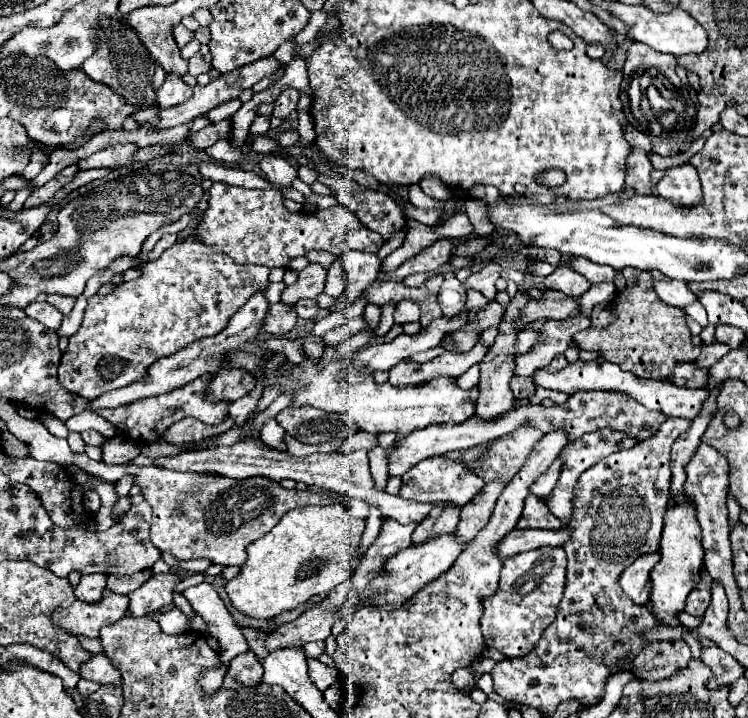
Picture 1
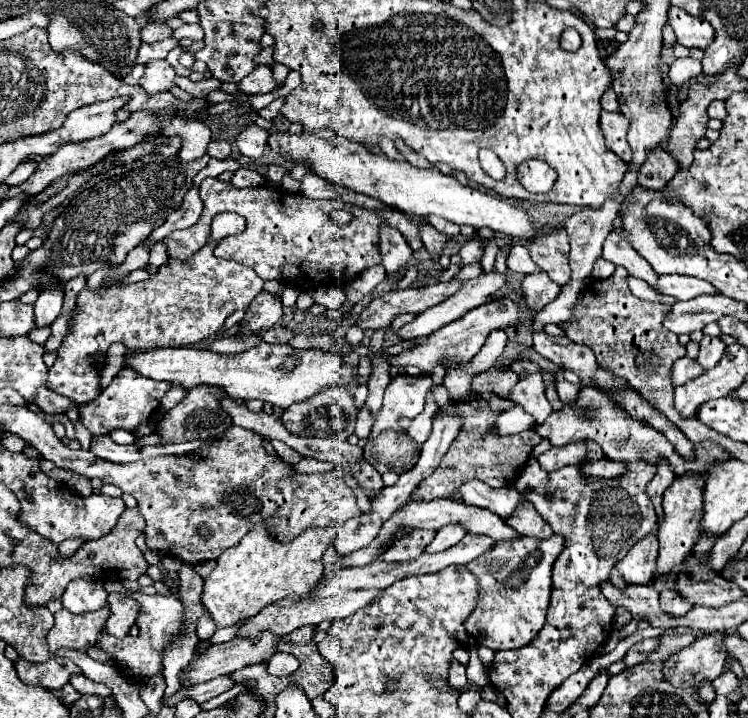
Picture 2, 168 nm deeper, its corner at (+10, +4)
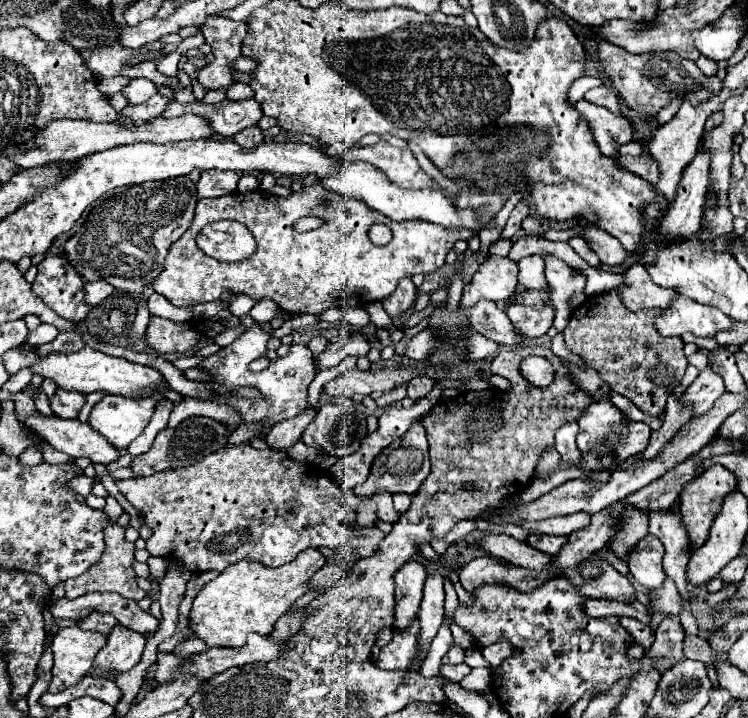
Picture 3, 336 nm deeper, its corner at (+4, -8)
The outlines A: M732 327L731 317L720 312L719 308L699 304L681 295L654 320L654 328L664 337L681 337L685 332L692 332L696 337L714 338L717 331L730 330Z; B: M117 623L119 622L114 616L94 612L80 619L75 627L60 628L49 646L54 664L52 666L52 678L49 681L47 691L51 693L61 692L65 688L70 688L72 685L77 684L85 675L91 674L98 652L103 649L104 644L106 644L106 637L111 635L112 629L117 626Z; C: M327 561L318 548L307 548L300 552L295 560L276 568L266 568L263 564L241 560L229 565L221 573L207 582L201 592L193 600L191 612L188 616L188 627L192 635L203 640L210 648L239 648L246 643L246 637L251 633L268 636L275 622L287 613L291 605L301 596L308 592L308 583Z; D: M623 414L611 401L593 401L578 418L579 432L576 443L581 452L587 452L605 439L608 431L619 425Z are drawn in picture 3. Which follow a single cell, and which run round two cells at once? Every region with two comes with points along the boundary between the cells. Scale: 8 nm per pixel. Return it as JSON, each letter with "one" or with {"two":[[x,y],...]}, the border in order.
{"A":"one","B":{"two":[[77,625],[82,629],[98,631],[106,636]]},"C":"one","D":"one"}

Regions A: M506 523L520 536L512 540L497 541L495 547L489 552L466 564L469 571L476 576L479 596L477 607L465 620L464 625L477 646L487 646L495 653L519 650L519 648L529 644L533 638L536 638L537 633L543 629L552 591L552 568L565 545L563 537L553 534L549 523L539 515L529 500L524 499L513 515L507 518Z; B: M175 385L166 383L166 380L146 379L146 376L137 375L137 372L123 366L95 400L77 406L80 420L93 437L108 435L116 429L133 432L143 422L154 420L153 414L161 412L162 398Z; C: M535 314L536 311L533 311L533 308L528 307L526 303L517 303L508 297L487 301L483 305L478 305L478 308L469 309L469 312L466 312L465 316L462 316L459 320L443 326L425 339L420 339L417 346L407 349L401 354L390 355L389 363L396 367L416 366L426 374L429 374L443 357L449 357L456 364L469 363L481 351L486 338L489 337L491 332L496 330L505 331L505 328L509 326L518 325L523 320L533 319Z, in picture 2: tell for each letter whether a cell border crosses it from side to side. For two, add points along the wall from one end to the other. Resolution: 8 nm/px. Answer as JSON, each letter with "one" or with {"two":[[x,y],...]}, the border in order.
{"A":{"two":[[520,535],[539,538],[553,535]]},"B":"one","C":"one"}

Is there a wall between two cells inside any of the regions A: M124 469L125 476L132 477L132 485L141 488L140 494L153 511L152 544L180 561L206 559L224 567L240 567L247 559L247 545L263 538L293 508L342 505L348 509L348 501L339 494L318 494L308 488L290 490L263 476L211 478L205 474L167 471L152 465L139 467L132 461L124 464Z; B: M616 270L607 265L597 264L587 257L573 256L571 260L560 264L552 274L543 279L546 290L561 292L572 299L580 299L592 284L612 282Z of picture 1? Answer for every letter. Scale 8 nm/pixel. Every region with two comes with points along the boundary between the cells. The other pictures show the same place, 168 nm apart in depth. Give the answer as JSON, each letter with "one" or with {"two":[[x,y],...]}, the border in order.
{"A":"one","B":{"two":[[562,264],[582,275],[591,285]]}}

